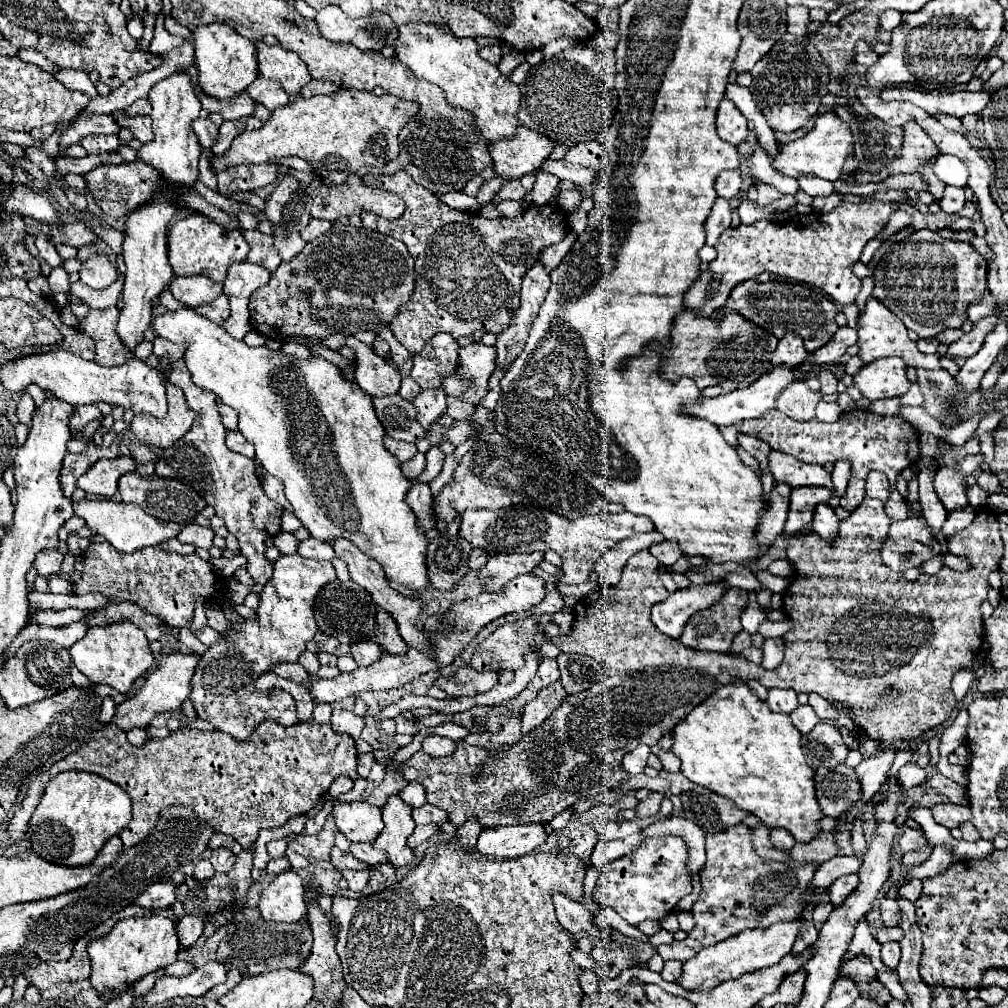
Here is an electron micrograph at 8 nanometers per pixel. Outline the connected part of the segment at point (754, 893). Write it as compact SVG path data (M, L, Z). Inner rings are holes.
M733 825L725 833L709 835L707 863L701 869L701 895L691 909L695 927L687 933L685 941L659 945L659 955L665 961L687 961L701 949L729 939L743 929L765 929L777 921L795 921L805 909L801 893L813 879L815 869L817 865L809 863L777 863L759 857L753 849L753 829L747 825Z

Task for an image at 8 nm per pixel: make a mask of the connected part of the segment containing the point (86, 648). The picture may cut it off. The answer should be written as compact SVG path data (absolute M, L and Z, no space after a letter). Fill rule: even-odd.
M117 621L117 625L91 627L83 639L79 639L69 649L75 667L93 683L111 685L121 693L131 689L131 683L145 675L153 667L153 653L149 651L149 641L145 633L129 621Z

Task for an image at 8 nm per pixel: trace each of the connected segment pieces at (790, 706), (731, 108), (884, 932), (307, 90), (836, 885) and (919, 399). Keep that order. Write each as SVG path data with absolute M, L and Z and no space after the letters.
M769 689L767 705L771 707L771 711L791 713L799 705L797 703L797 693L793 693L793 689Z
M723 99L717 109L717 133L721 139L733 145L739 145L749 135L745 115L729 99Z
M881 927L877 933L877 941L879 943L887 943L887 941L901 941L903 933L901 927Z
M309 81L303 89L301 89L301 97L313 97L313 95L333 95L333 91L341 91L343 85L341 83L333 83L333 81Z
M845 875L845 877L839 877L837 881L833 881L833 885L829 887L831 903L835 907L841 905L841 901L845 901L845 897L849 897L849 893L853 893L853 889L857 889L857 885L859 885L857 875Z
M911 383L909 391L903 393L899 401L901 401L901 405L921 405L923 403L923 395L919 391L919 385L917 383Z

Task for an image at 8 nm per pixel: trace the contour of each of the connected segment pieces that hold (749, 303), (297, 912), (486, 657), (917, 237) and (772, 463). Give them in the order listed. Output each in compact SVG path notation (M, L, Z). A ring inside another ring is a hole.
M753 279L743 281L737 285L737 289L731 291L729 301L725 303L725 309L729 309L729 311L741 309L743 317L747 317L749 321L755 321L757 325L761 325L767 331L773 331L775 337L781 337L787 331L801 335L809 353L813 353L819 347L823 347L825 343L829 343L839 327L835 323L837 305L831 299L811 297L811 291L795 289L793 281L789 281L789 279L771 279L767 283L757 283Z
M295 869L281 871L261 893L259 911L267 921L295 923L307 915L303 903L303 881Z
M563 609L559 613L553 613L553 615L539 615L539 617L527 617L527 619L519 619L519 621L513 621L513 623L505 623L501 627L497 627L483 643L477 645L473 657L471 657L471 667L475 671L505 671L505 669L511 669L511 671L517 671L523 667L523 655L533 647L533 645L541 645L553 637L559 637L559 635L567 635L573 627L573 609Z
M921 229L901 241L893 251L885 253L873 271L873 277L873 297L899 315L905 327L915 331L917 337L931 339L947 327L961 327L967 319L965 309L969 303L985 295L987 259L979 255L971 243L949 241L931 229ZM925 293L929 293L929 301L933 301L933 297L941 297L941 301L951 303L945 305L945 311L941 309L941 313L925 313L925 317L917 317L917 309L921 309L921 297L925 297Z
M769 453L769 473L773 475L775 483L787 483L791 489L805 485L823 485L833 489L829 471L825 471L821 465L797 461L795 457L789 457L785 453Z

